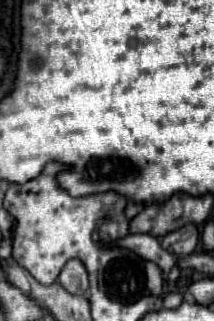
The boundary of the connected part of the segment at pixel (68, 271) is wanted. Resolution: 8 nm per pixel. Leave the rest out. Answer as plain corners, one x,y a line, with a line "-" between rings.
78,258
66,262
66,266
60,272
60,284
70,294
84,294
88,290
88,274

